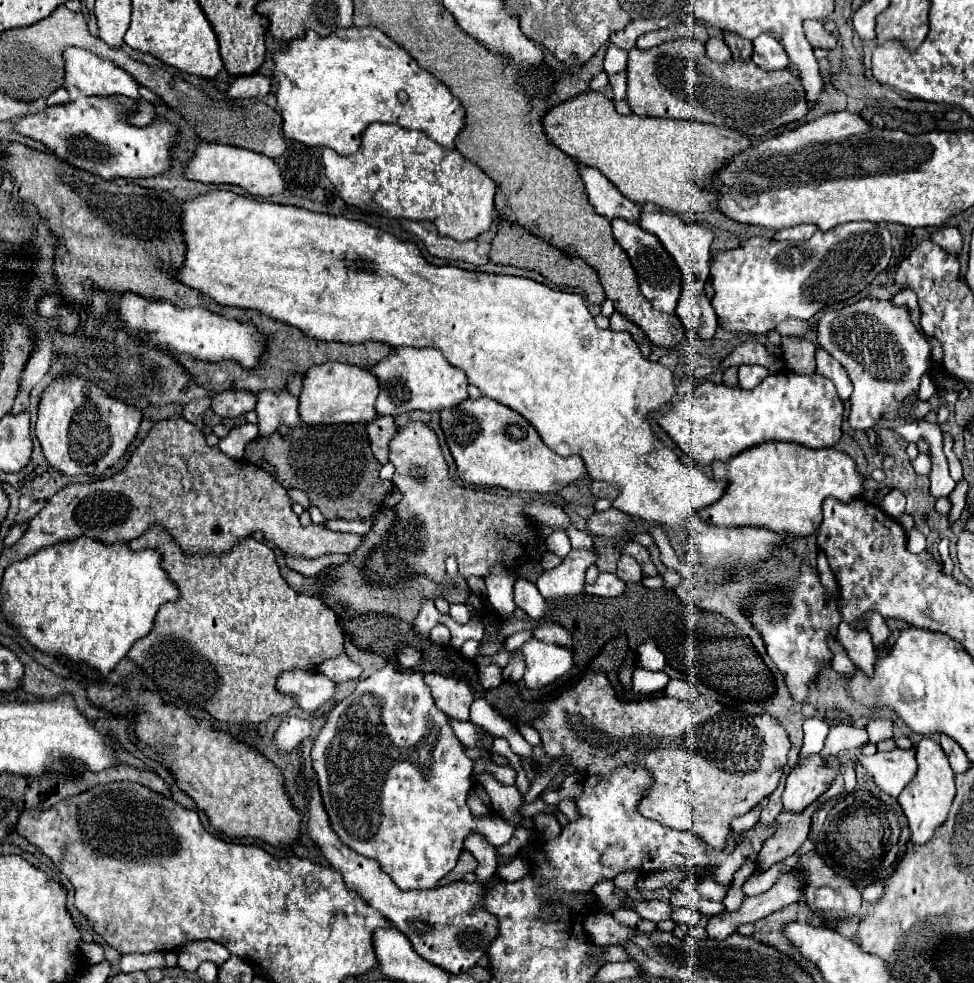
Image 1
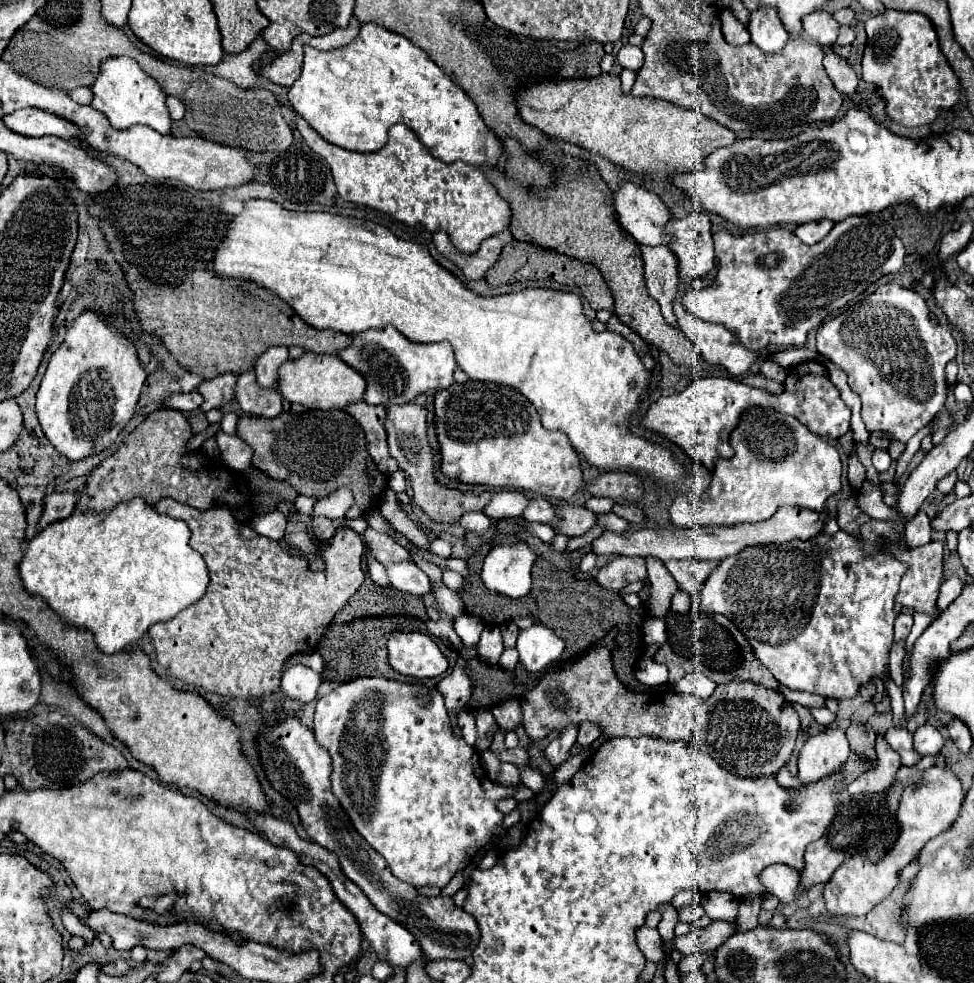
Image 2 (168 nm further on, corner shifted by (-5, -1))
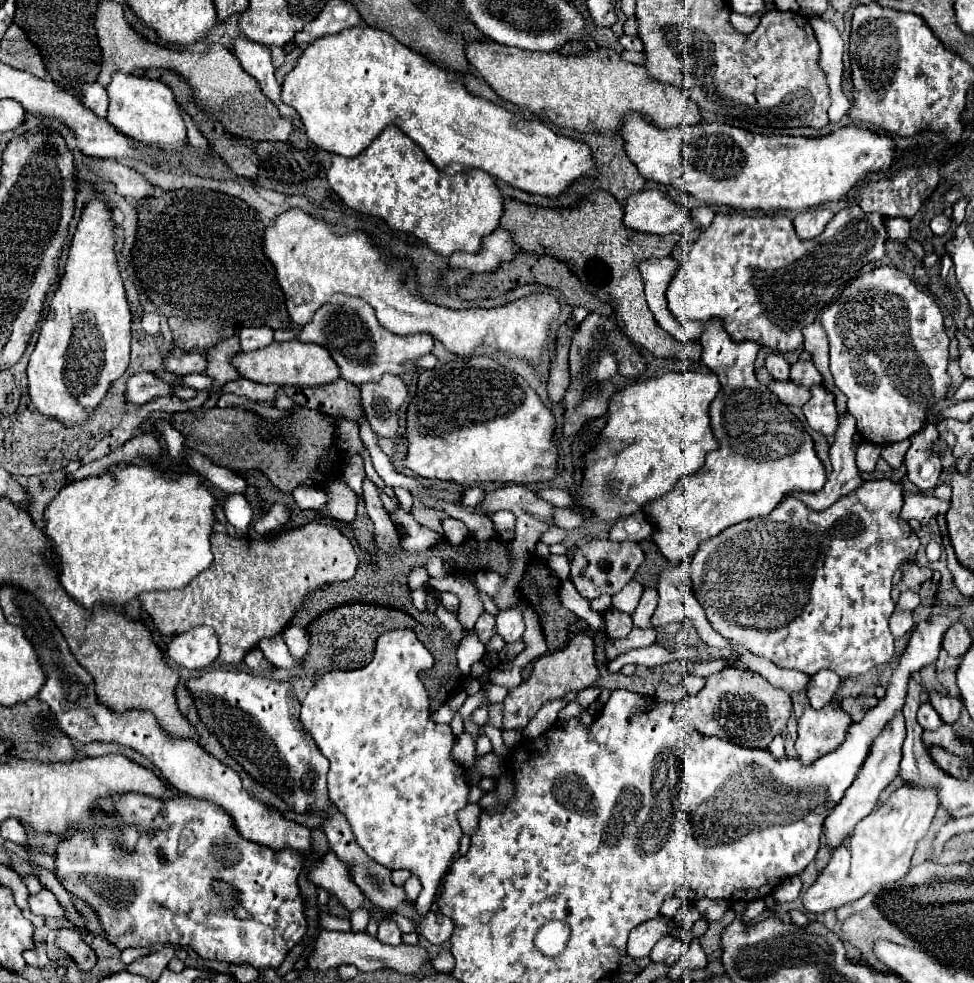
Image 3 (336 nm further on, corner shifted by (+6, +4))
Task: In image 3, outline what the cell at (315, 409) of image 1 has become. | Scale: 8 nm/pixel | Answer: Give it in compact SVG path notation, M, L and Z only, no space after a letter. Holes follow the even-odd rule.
M290 340L290 342L272 342L270 346L262 350L252 350L252 352L238 352L234 358L234 366L238 372L254 382L260 384L276 384L276 386L298 386L298 388L314 388L314 386L324 386L332 384L340 378L336 362L332 362L332 356L326 348L318 344L306 344L300 340Z

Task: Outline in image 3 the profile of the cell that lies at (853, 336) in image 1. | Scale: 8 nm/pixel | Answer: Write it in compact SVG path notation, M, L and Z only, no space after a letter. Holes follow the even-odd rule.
M880 266L880 268L876 268L874 272L868 272L868 274L864 274L862 278L854 280L854 282L842 292L842 296L840 296L818 320L820 320L820 324L822 324L822 328L824 328L824 332L826 332L826 336L828 336L828 344L830 344L830 372L832 372L832 376L834 376L836 386L848 396L848 412L850 412L850 416L854 416L854 420L856 420L858 434L860 434L864 440L868 440L868 442L892 444L892 442L906 440L906 438L910 438L914 432L922 430L924 424L926 424L926 410L928 410L934 402L946 398L946 392L948 392L948 388L950 388L950 384L952 384L950 378L948 378L948 372L946 372L946 370L948 370L948 356L950 356L950 354L948 354L948 336L946 336L946 330L944 330L944 316L942 316L940 308L936 306L936 302L934 302L930 296L926 296L924 292L920 292L904 272L900 272L900 270L892 268L892 266Z

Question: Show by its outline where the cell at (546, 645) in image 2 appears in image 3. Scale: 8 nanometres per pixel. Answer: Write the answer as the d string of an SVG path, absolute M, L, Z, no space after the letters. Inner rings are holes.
M504 610L496 616L496 632L504 638L506 644L514 644L524 636L524 620L520 610Z

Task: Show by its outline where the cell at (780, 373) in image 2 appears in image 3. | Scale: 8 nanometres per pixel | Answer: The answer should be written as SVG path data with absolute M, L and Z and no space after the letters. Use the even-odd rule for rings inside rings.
M772 352L766 356L764 360L764 368L772 374L772 378L776 380L790 380L790 364L786 362L786 358L778 352Z

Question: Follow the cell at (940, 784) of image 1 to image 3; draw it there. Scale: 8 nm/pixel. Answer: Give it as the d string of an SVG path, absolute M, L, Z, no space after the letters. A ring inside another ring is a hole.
M910 784L896 788L880 808L858 822L856 830L846 836L846 842L842 842L828 866L806 890L802 898L804 908L808 912L826 912L854 904L864 894L906 876L914 848L926 836L938 806L938 788L918 788Z

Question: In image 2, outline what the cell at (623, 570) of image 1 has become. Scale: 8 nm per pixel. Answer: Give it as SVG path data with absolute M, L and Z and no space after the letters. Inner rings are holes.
M617 555L611 561L607 561L595 575L597 583L603 589L619 591L629 583L643 581L647 577L645 569L645 557L623 557Z

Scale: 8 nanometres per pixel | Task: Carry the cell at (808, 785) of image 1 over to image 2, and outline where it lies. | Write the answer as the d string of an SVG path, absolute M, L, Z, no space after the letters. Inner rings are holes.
M829 729L807 739L799 753L799 779L819 781L839 769L851 755L847 737L839 729Z

